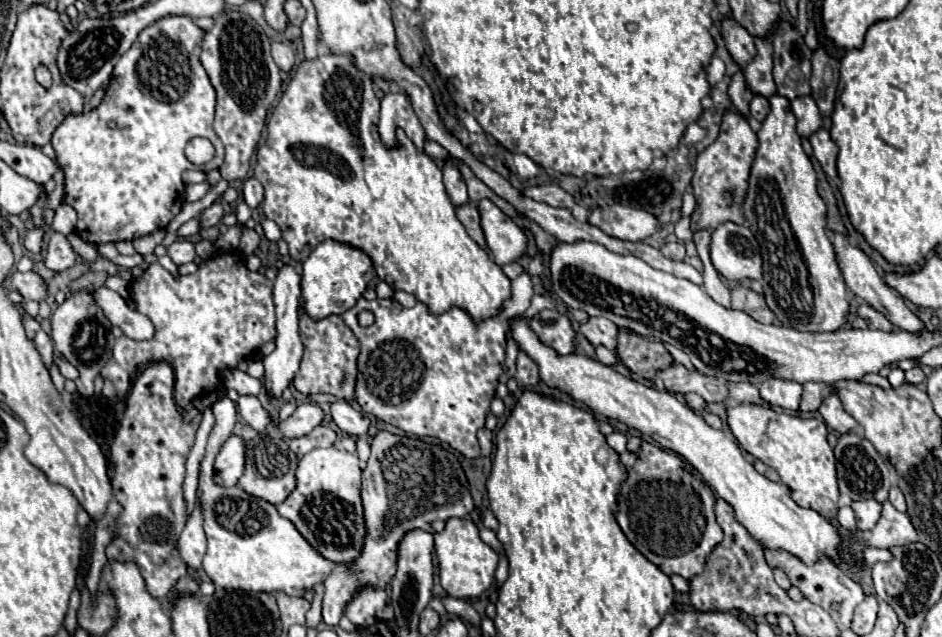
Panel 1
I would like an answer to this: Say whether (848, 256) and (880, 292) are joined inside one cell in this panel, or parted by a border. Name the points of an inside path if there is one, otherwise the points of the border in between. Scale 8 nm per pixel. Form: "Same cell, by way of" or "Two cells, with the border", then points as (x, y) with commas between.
Same cell, by way of (850, 256)

